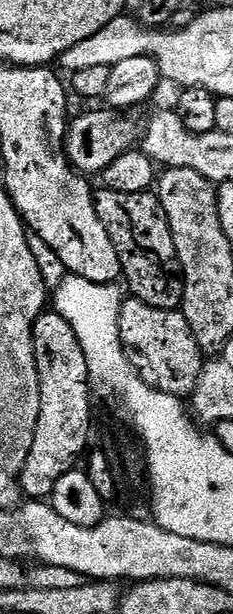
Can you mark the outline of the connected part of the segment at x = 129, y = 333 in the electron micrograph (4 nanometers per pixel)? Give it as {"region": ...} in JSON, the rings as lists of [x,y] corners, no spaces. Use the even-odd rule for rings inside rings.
{"region":[[[126,298],[118,307],[118,326],[128,362],[145,384],[179,398],[193,393],[202,373],[204,353],[181,310],[164,310]]]}

